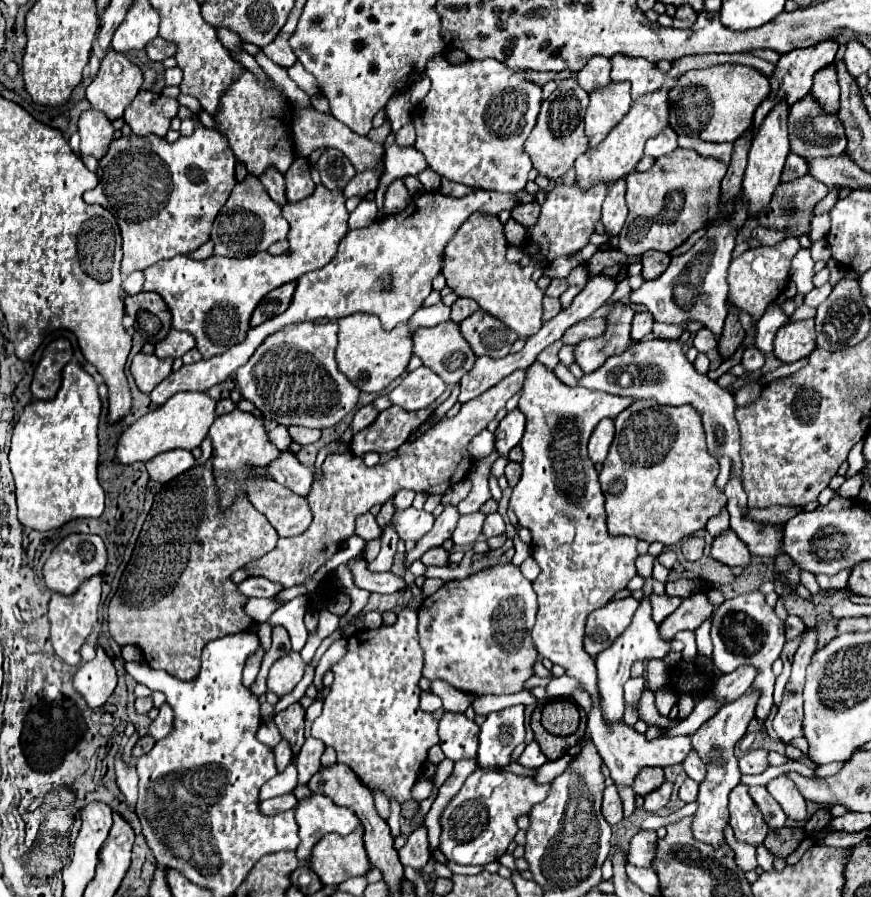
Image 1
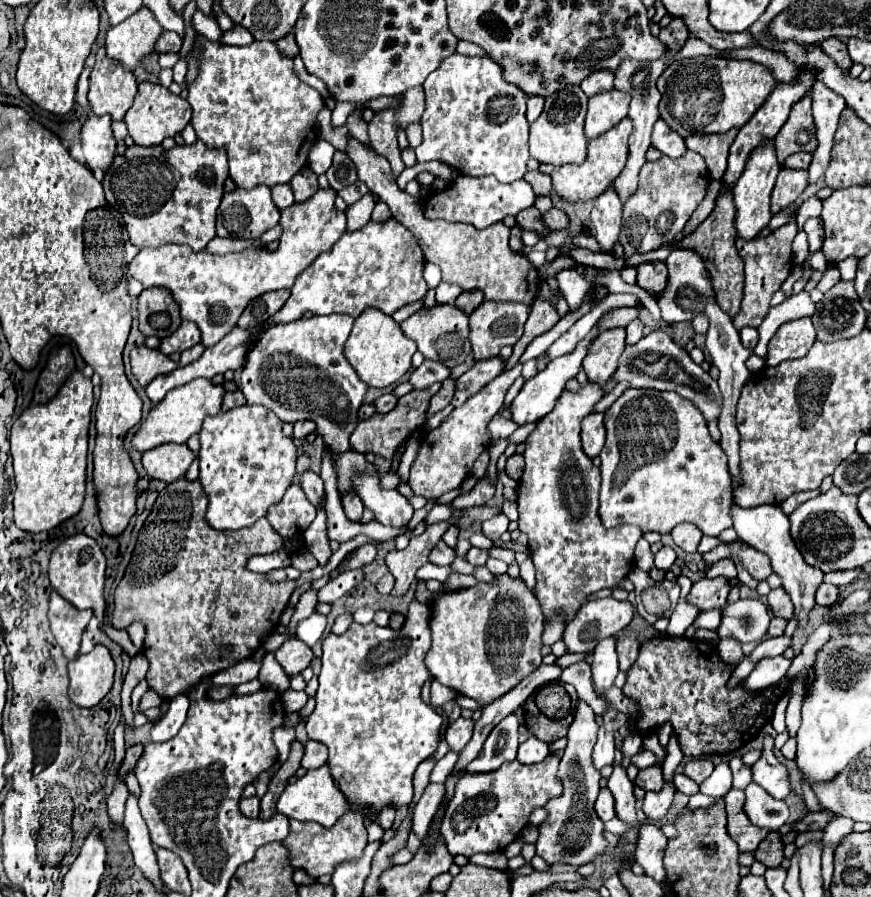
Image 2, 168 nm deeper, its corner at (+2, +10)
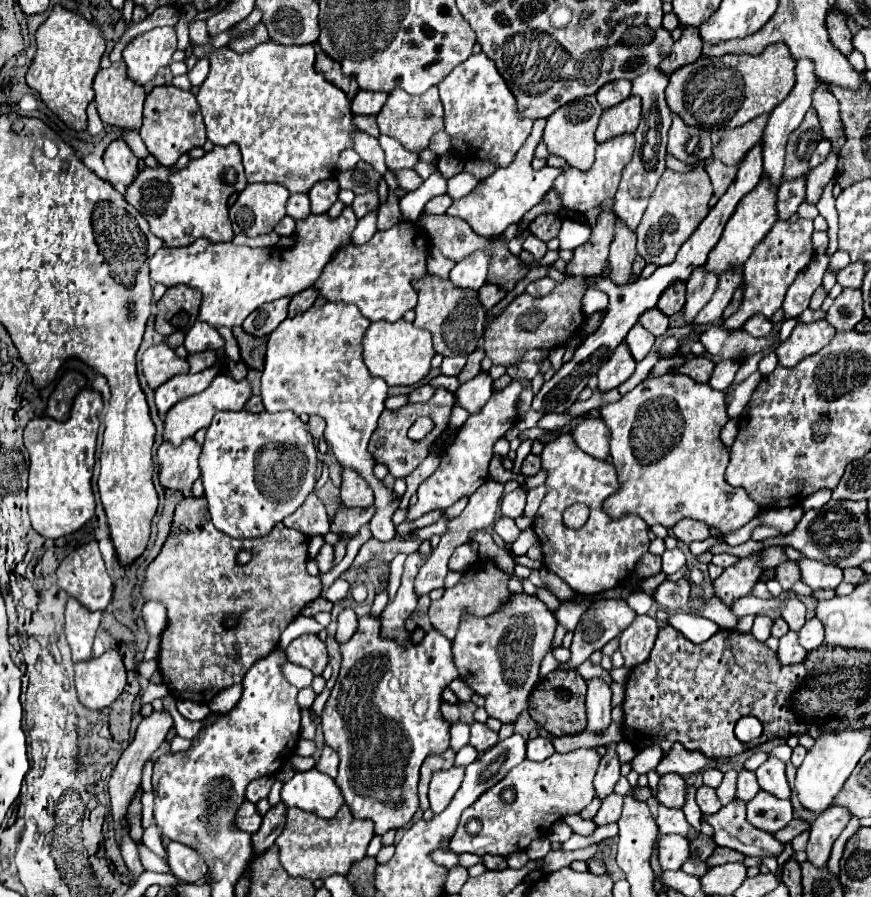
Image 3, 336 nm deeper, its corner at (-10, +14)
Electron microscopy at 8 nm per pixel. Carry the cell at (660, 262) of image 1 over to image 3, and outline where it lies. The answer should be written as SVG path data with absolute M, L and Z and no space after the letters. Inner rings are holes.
M680 280L672 282L672 284L662 292L662 296L660 296L660 300L658 300L658 308L660 308L666 316L672 316L672 314L680 312L682 306L684 306L684 294L686 294L684 282L680 282Z

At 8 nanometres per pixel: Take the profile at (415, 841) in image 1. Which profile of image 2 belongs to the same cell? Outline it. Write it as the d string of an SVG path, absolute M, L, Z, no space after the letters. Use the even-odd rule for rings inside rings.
M428 784L422 798L414 806L414 826L412 826L412 830L418 834L420 840L424 840L428 826L430 826L432 818L436 816L438 808L440 808L442 792L444 792L444 784Z

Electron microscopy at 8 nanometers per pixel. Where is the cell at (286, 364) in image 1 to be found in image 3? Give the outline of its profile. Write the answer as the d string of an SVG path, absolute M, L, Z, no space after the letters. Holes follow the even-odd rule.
M326 302L320 308L312 306L294 318L286 318L270 334L260 398L268 412L292 410L298 416L318 414L326 420L326 440L336 460L344 468L356 470L374 490L376 512L370 520L372 536L388 542L394 538L392 514L398 510L400 500L392 488L374 476L376 462L366 450L388 392L388 384L382 378L374 378L362 360L362 336L368 324L370 320L354 304L334 302Z

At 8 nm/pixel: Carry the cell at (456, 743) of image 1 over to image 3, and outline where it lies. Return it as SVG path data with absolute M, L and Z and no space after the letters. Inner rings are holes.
M472 722L470 724L470 744L480 752L480 750L488 750L498 742L498 732L490 730L486 724L482 722Z

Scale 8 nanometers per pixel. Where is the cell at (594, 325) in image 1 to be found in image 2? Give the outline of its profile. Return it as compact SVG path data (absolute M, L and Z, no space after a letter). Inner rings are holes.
M616 308L616 310L610 310L606 312L602 318L600 318L600 328L602 330L610 330L610 328L626 328L632 320L638 318L638 310L640 308Z

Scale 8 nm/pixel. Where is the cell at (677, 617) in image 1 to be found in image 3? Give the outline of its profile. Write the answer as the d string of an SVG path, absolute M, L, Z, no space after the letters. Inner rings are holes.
M756 554L742 558L738 564L726 568L714 582L712 582L712 592L716 598L742 598L748 596L752 586L758 582L762 574L762 568L756 562Z

